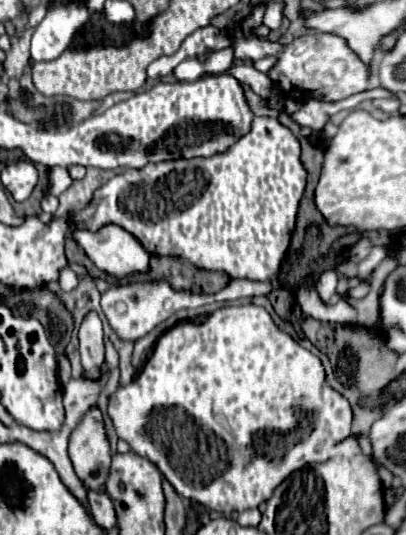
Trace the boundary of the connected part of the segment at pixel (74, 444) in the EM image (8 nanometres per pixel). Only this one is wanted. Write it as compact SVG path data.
M96 407L70 433L70 459L86 489L104 491L104 481L110 471L110 447L104 435L102 413Z

